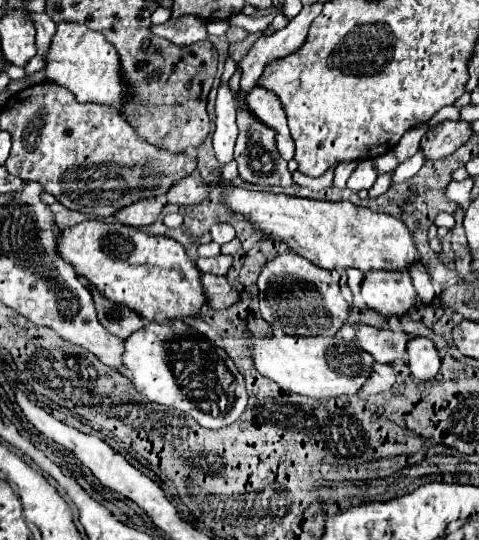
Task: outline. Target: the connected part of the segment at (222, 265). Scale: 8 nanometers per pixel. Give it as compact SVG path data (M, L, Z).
M218 255L214 259L196 259L196 265L202 273L214 273L214 275L226 275L228 269L232 267L232 257L230 255Z

